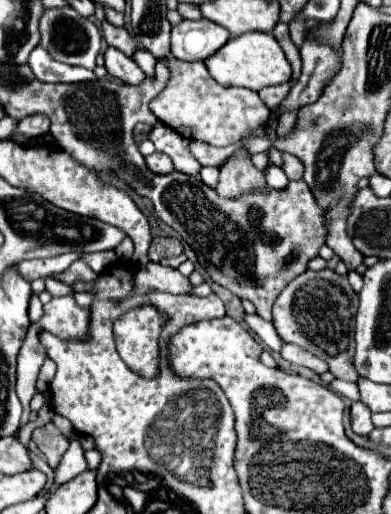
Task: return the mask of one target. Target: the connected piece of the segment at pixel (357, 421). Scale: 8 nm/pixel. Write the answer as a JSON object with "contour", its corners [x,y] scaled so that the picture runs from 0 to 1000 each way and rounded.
{"contour":[[[921,780],[900,784],[895,815],[900,815],[900,839],[910,846],[946,846],[951,842],[957,827],[946,819],[946,796],[931,784],[921,784]]]}

